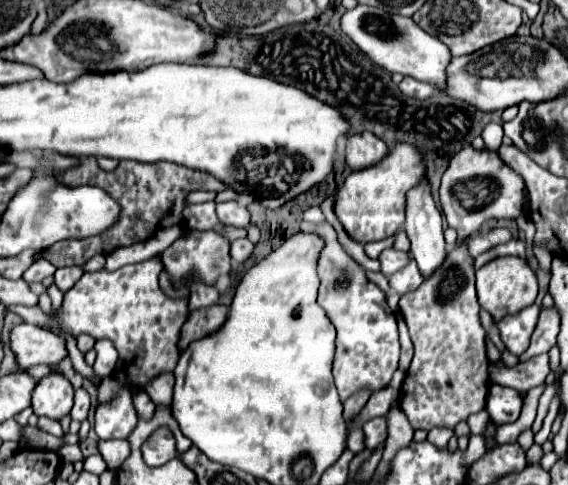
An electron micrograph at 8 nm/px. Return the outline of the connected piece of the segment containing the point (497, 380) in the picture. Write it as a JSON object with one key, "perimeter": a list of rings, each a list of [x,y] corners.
{"perimeter":[[[548,354],[532,356],[526,362],[520,362],[514,368],[492,368],[490,366],[490,382],[492,384],[502,384],[518,390],[520,394],[526,394],[530,388],[542,384],[550,372],[548,364]]]}

